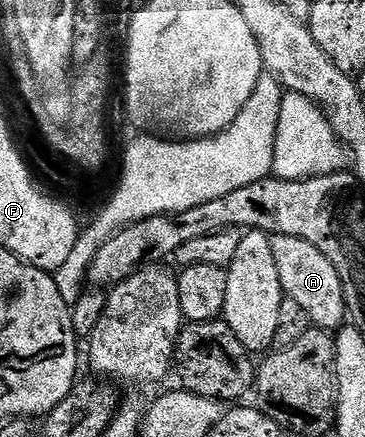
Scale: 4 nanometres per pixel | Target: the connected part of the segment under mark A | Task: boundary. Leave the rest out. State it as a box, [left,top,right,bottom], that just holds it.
[271,234,348,332]

